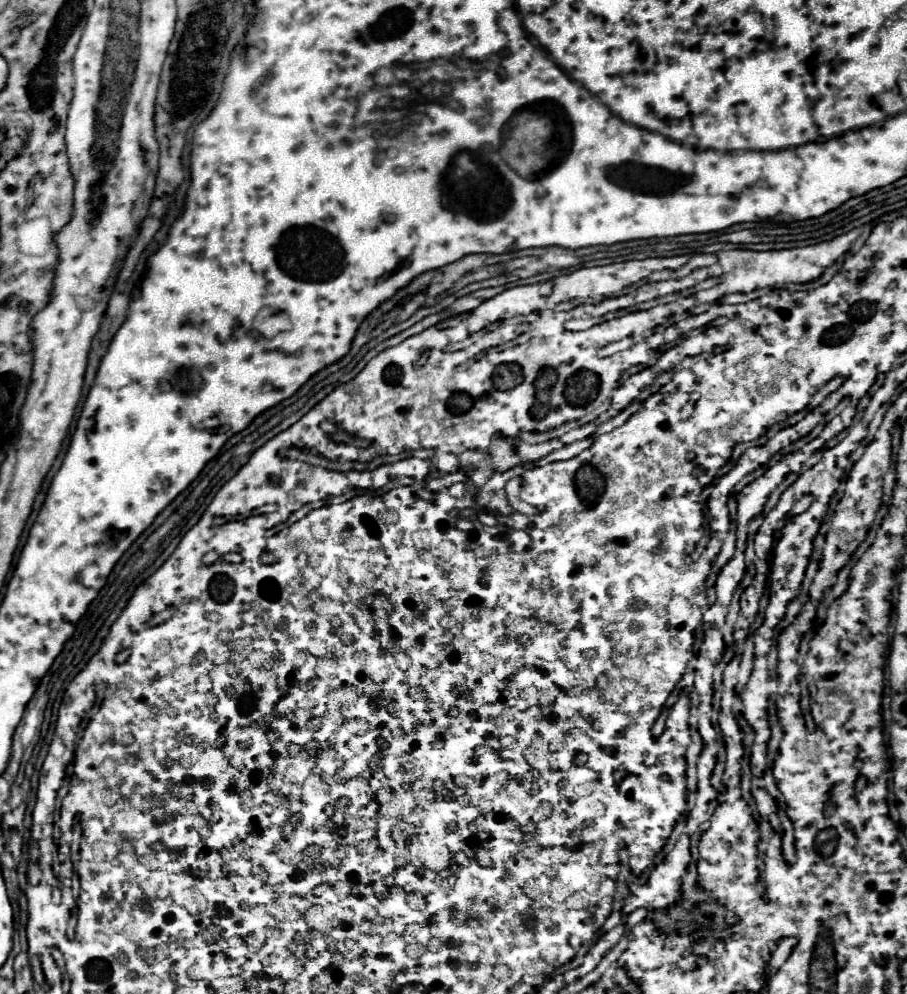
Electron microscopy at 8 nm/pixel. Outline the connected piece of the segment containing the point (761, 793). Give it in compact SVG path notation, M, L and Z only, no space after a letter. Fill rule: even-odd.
M753 789L752 795L756 801L760 816L768 820L773 828L781 828L780 820L776 813L776 801L764 789Z

